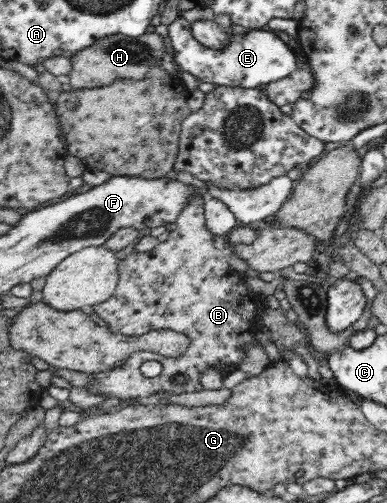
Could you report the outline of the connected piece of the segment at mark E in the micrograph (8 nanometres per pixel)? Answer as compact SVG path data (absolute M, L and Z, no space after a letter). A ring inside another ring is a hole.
M177 18L168 26L168 34L174 46L174 65L180 70L186 70L198 77L200 82L215 84L216 86L238 88L262 88L268 83L279 81L288 77L297 68L298 56L292 52L288 44L284 43L276 31L250 30L244 34L231 34L228 47L216 51L204 47L194 36L190 29L190 21Z

